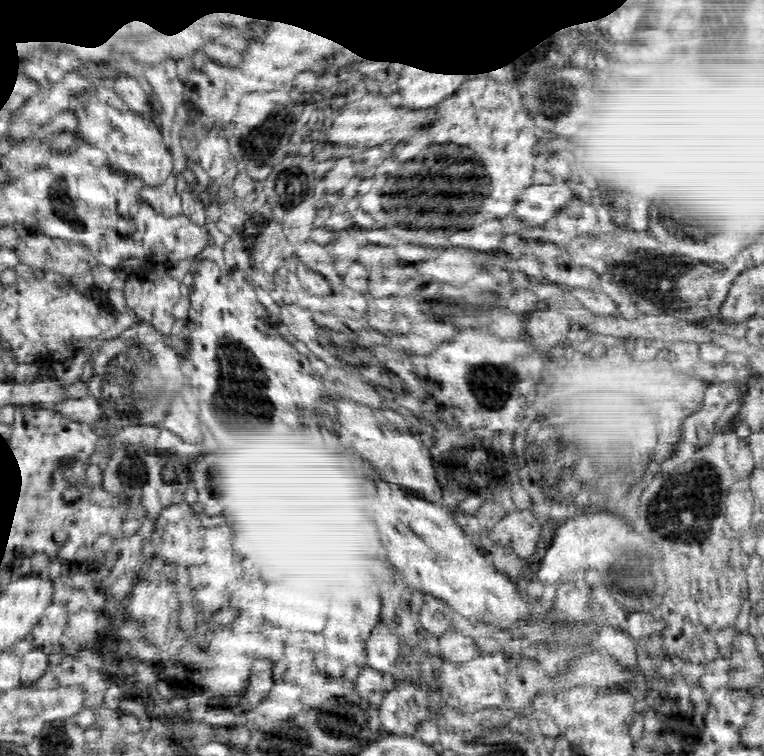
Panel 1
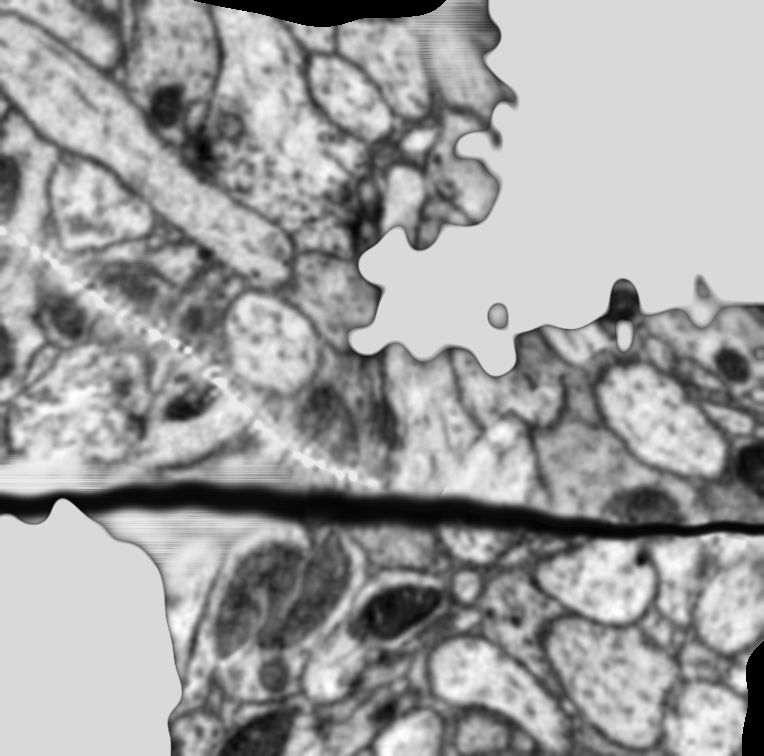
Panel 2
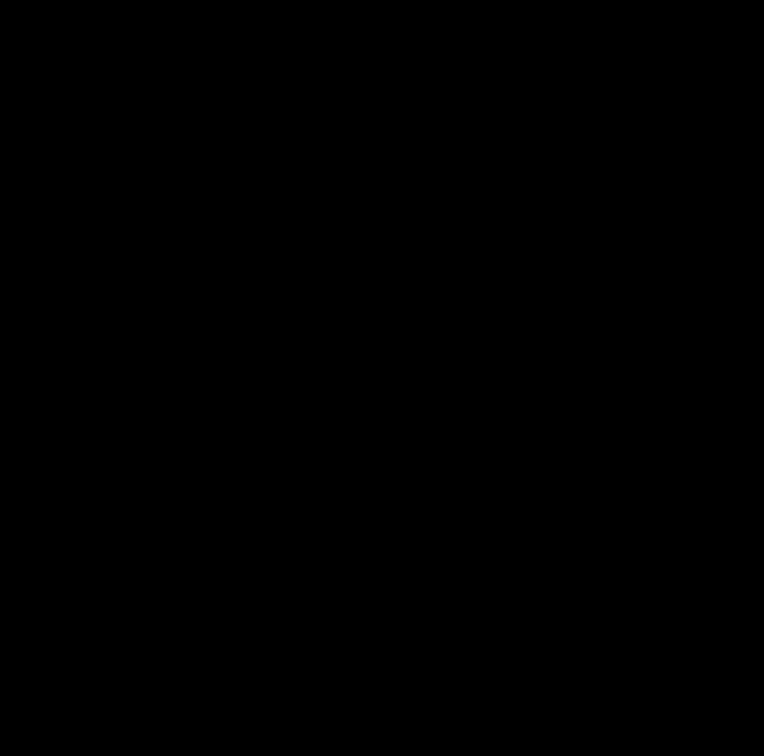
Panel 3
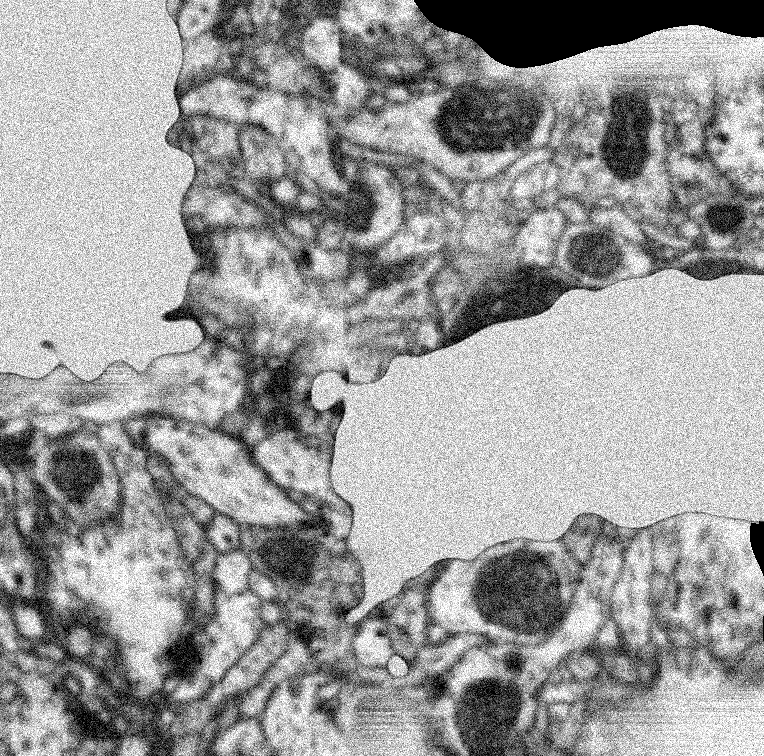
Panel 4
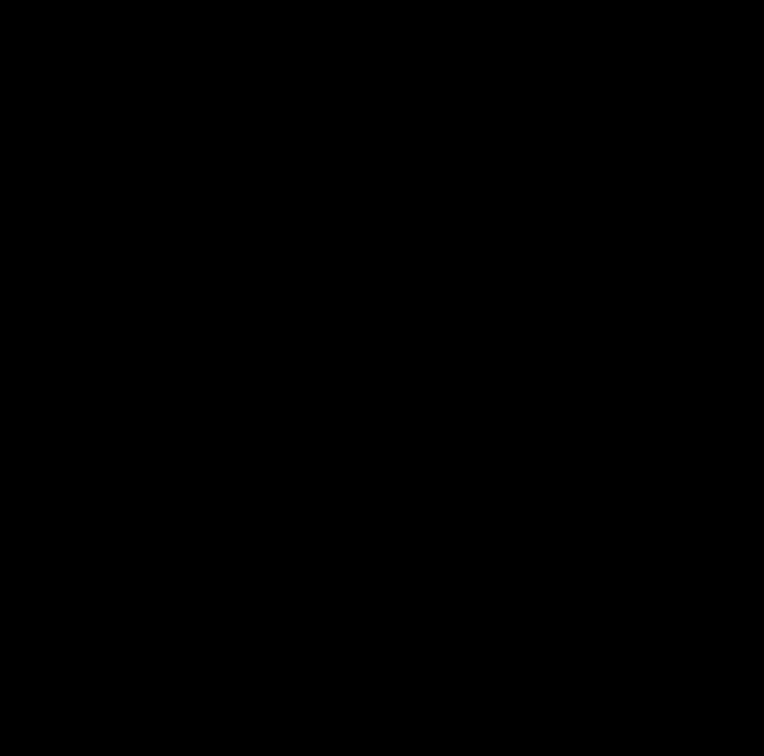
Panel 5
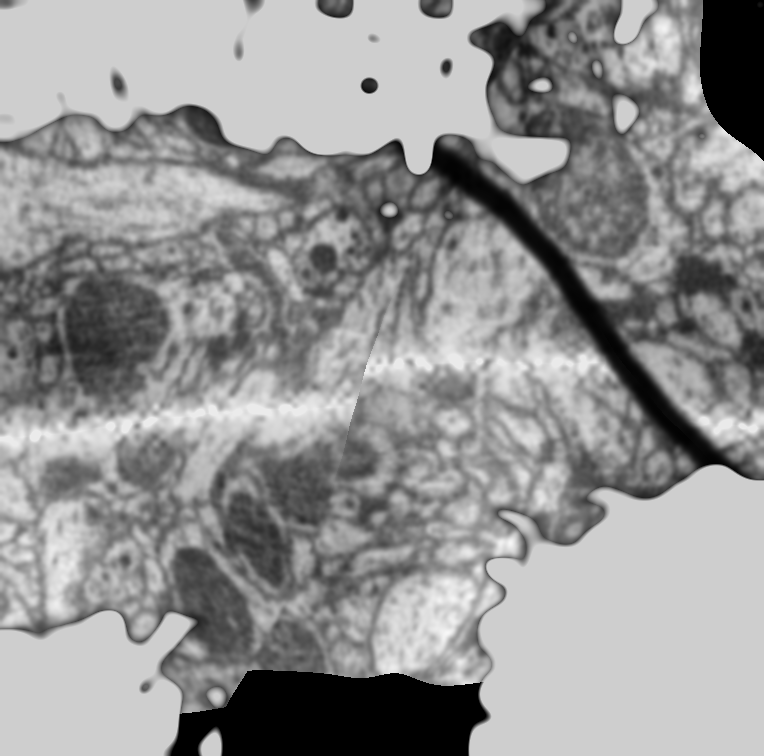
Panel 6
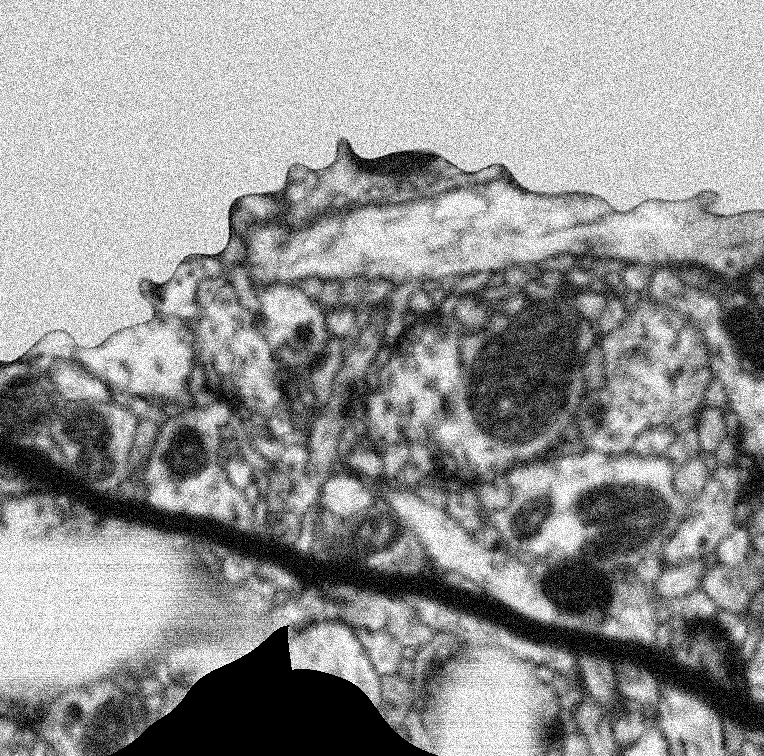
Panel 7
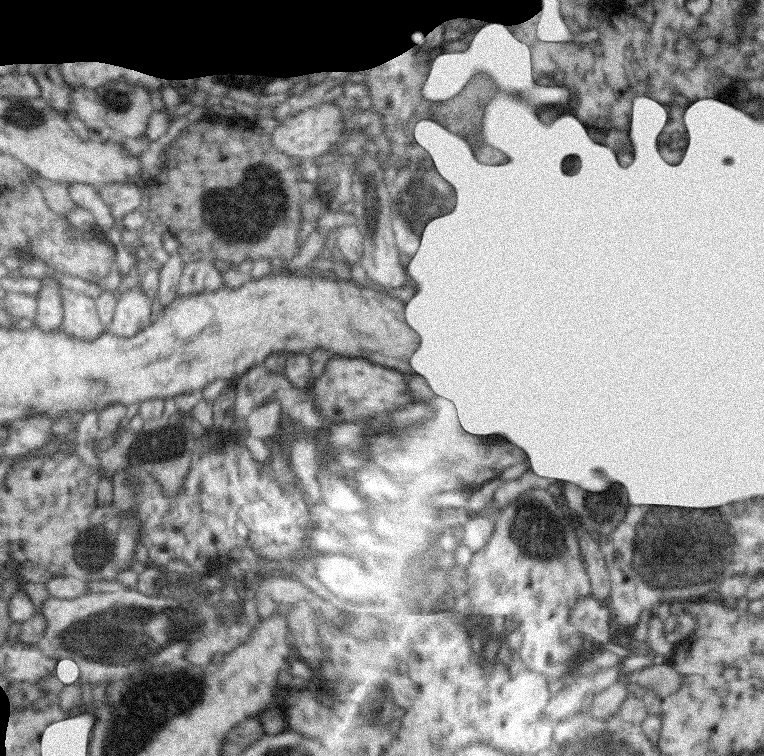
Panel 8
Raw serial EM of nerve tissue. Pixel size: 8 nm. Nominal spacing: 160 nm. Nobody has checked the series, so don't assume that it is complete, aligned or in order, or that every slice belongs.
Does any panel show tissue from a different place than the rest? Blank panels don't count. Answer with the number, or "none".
2

